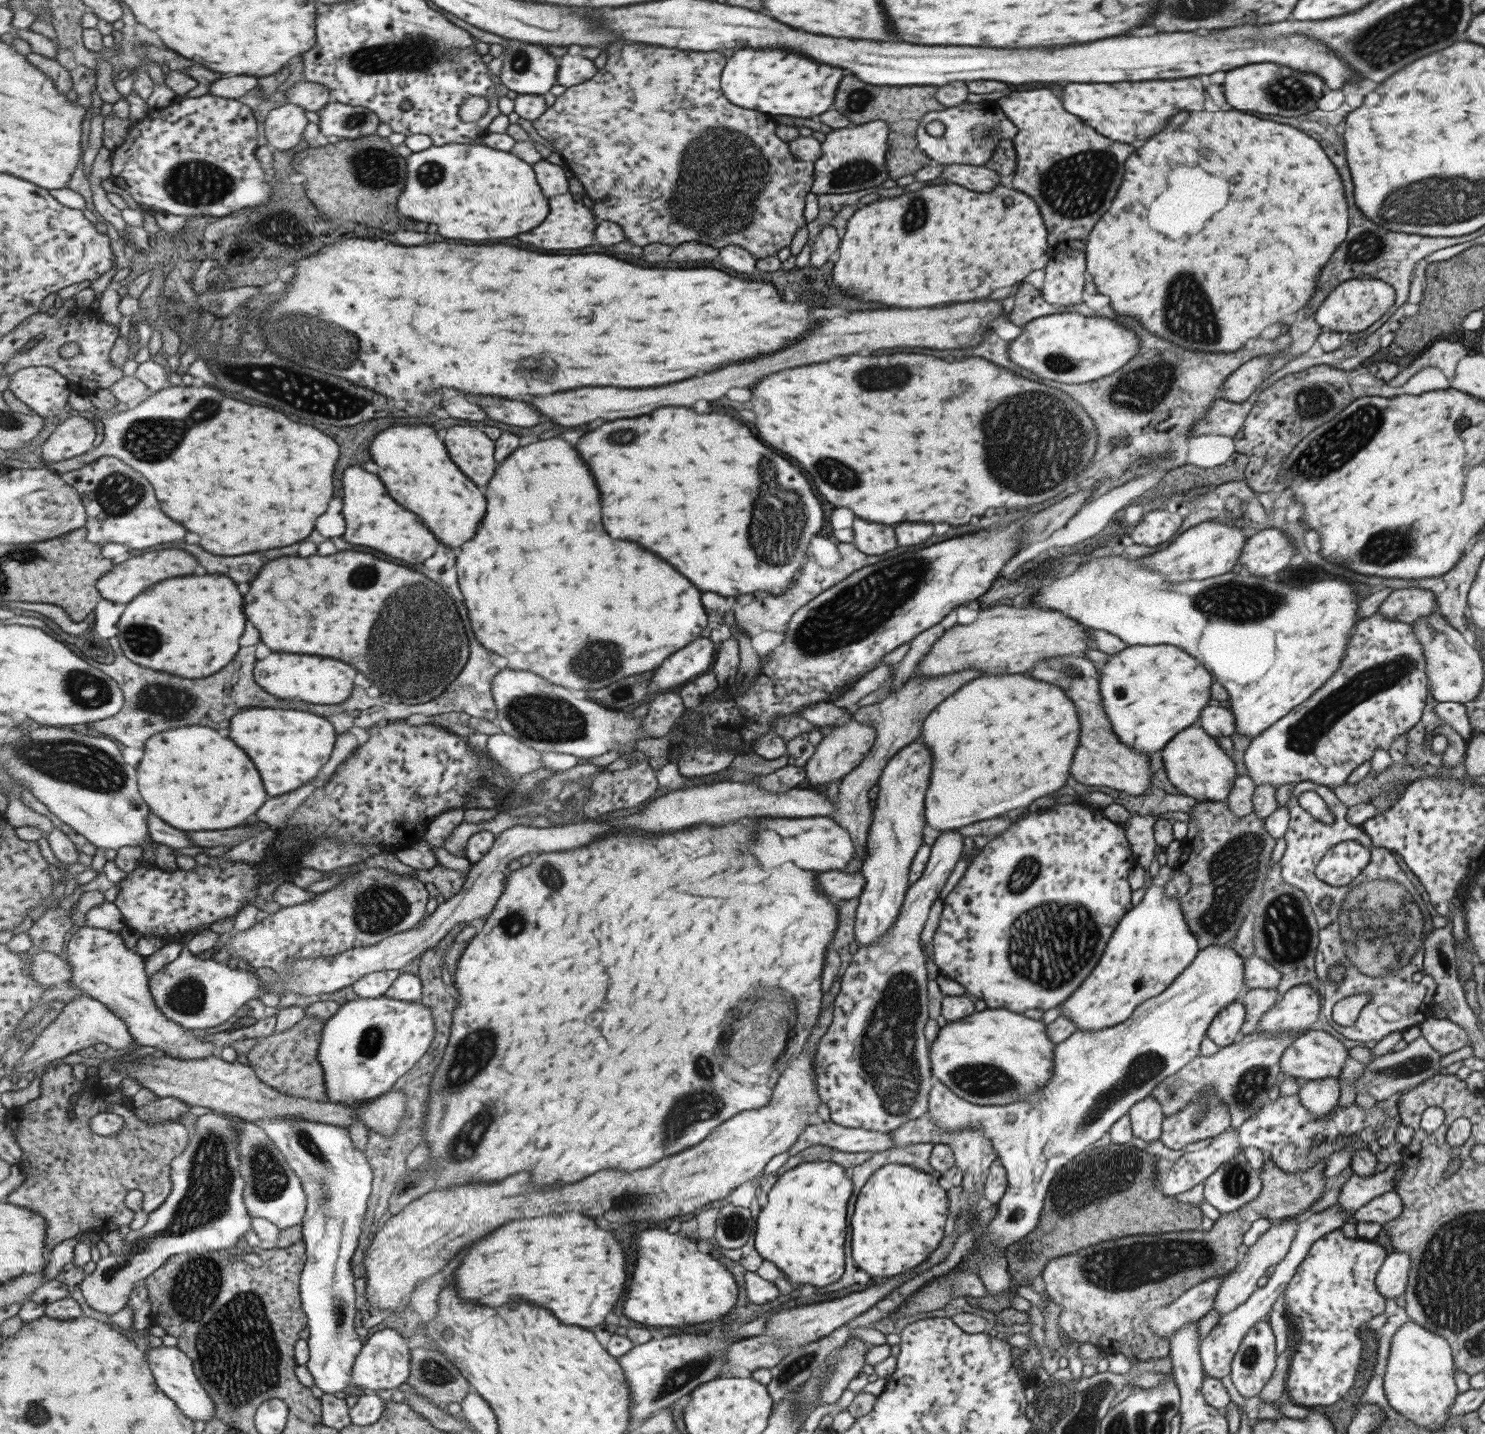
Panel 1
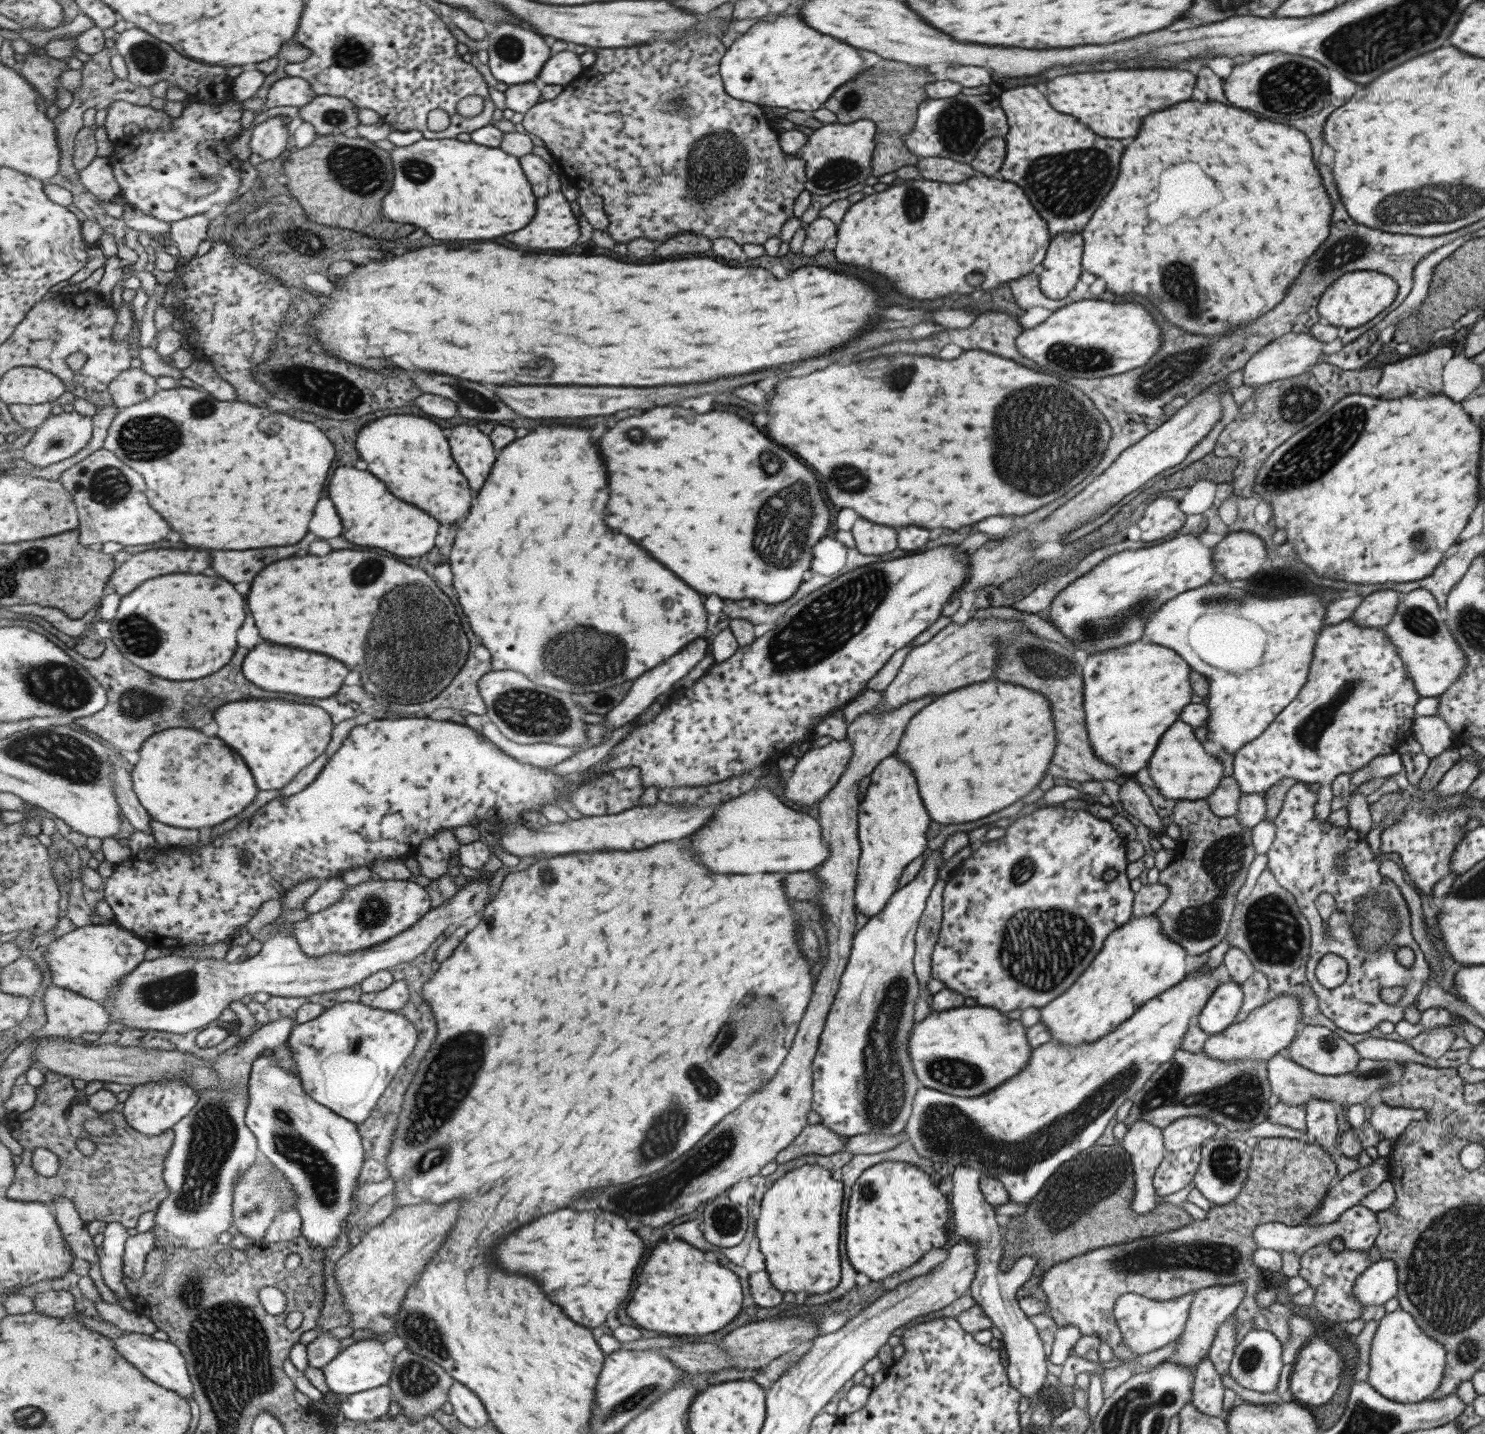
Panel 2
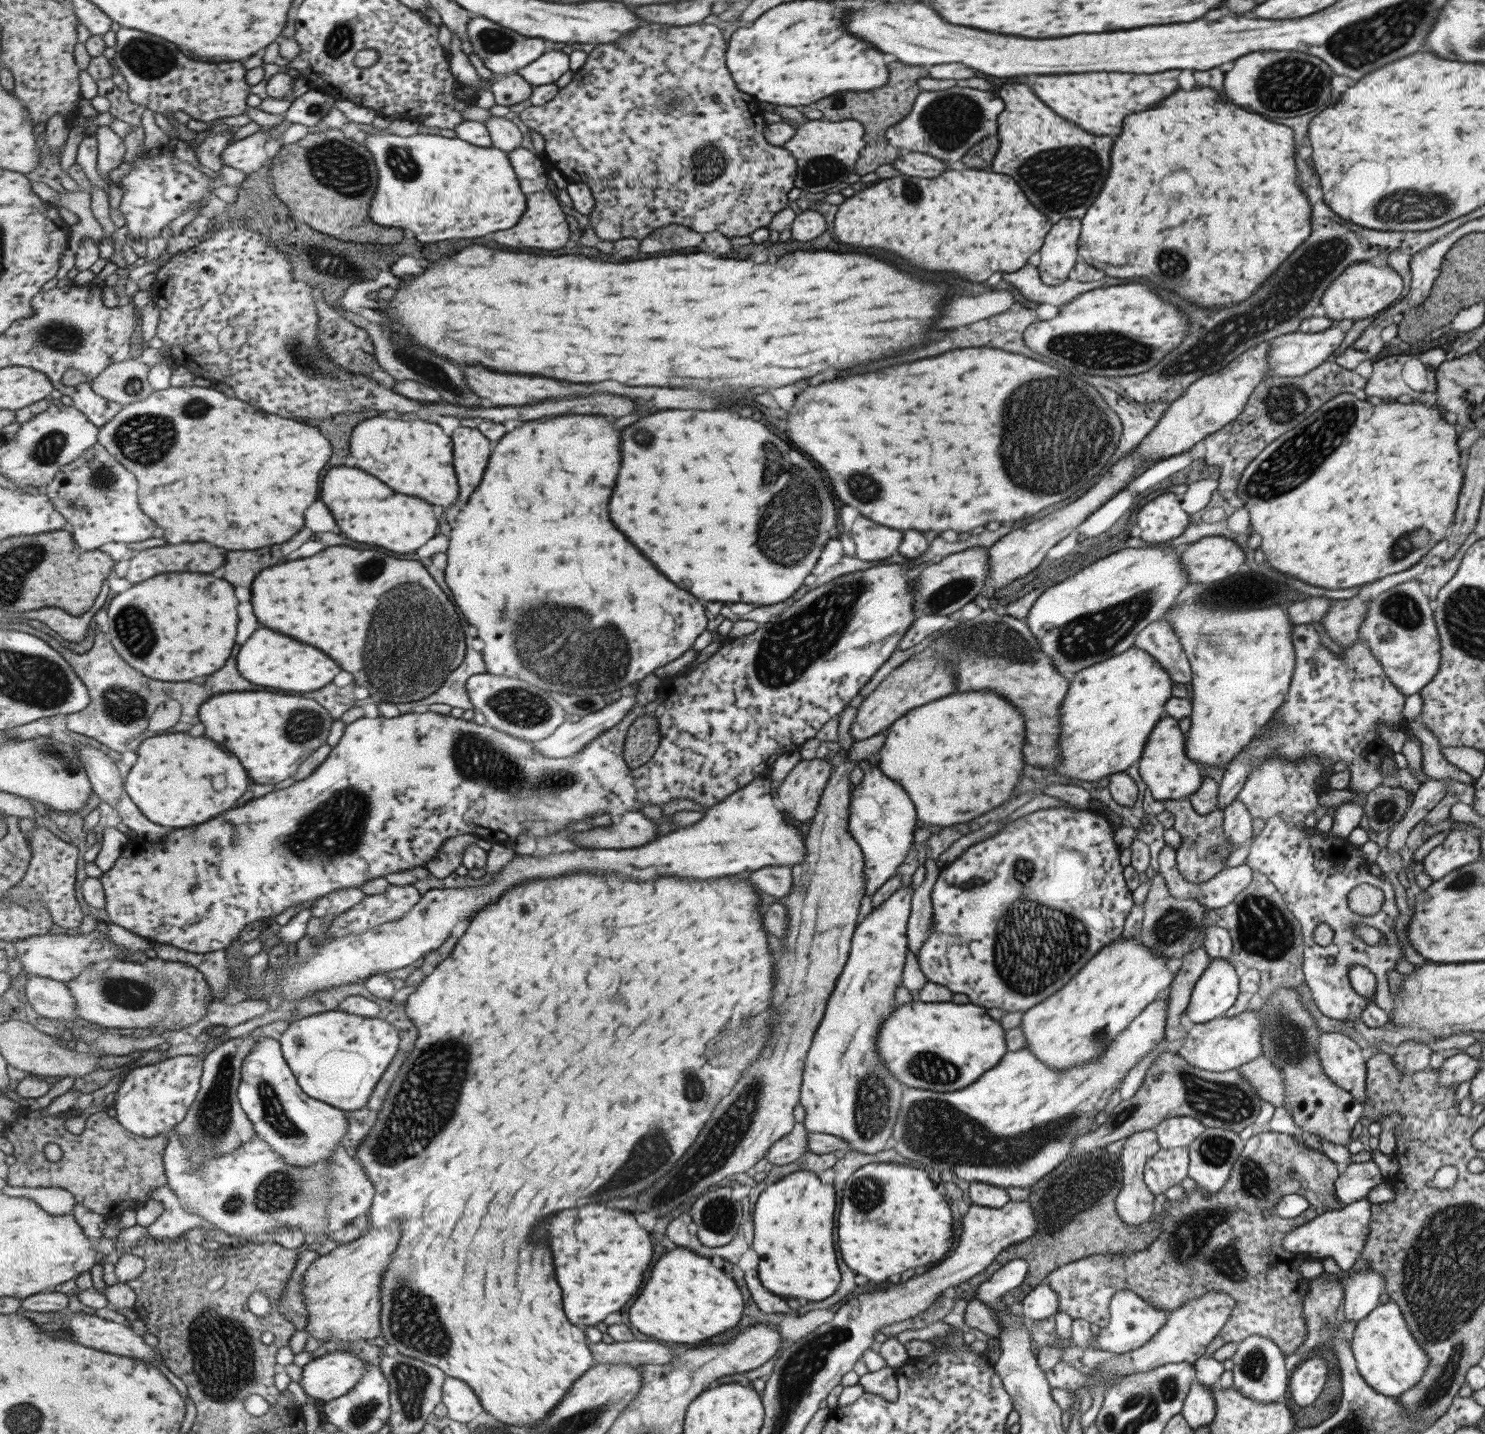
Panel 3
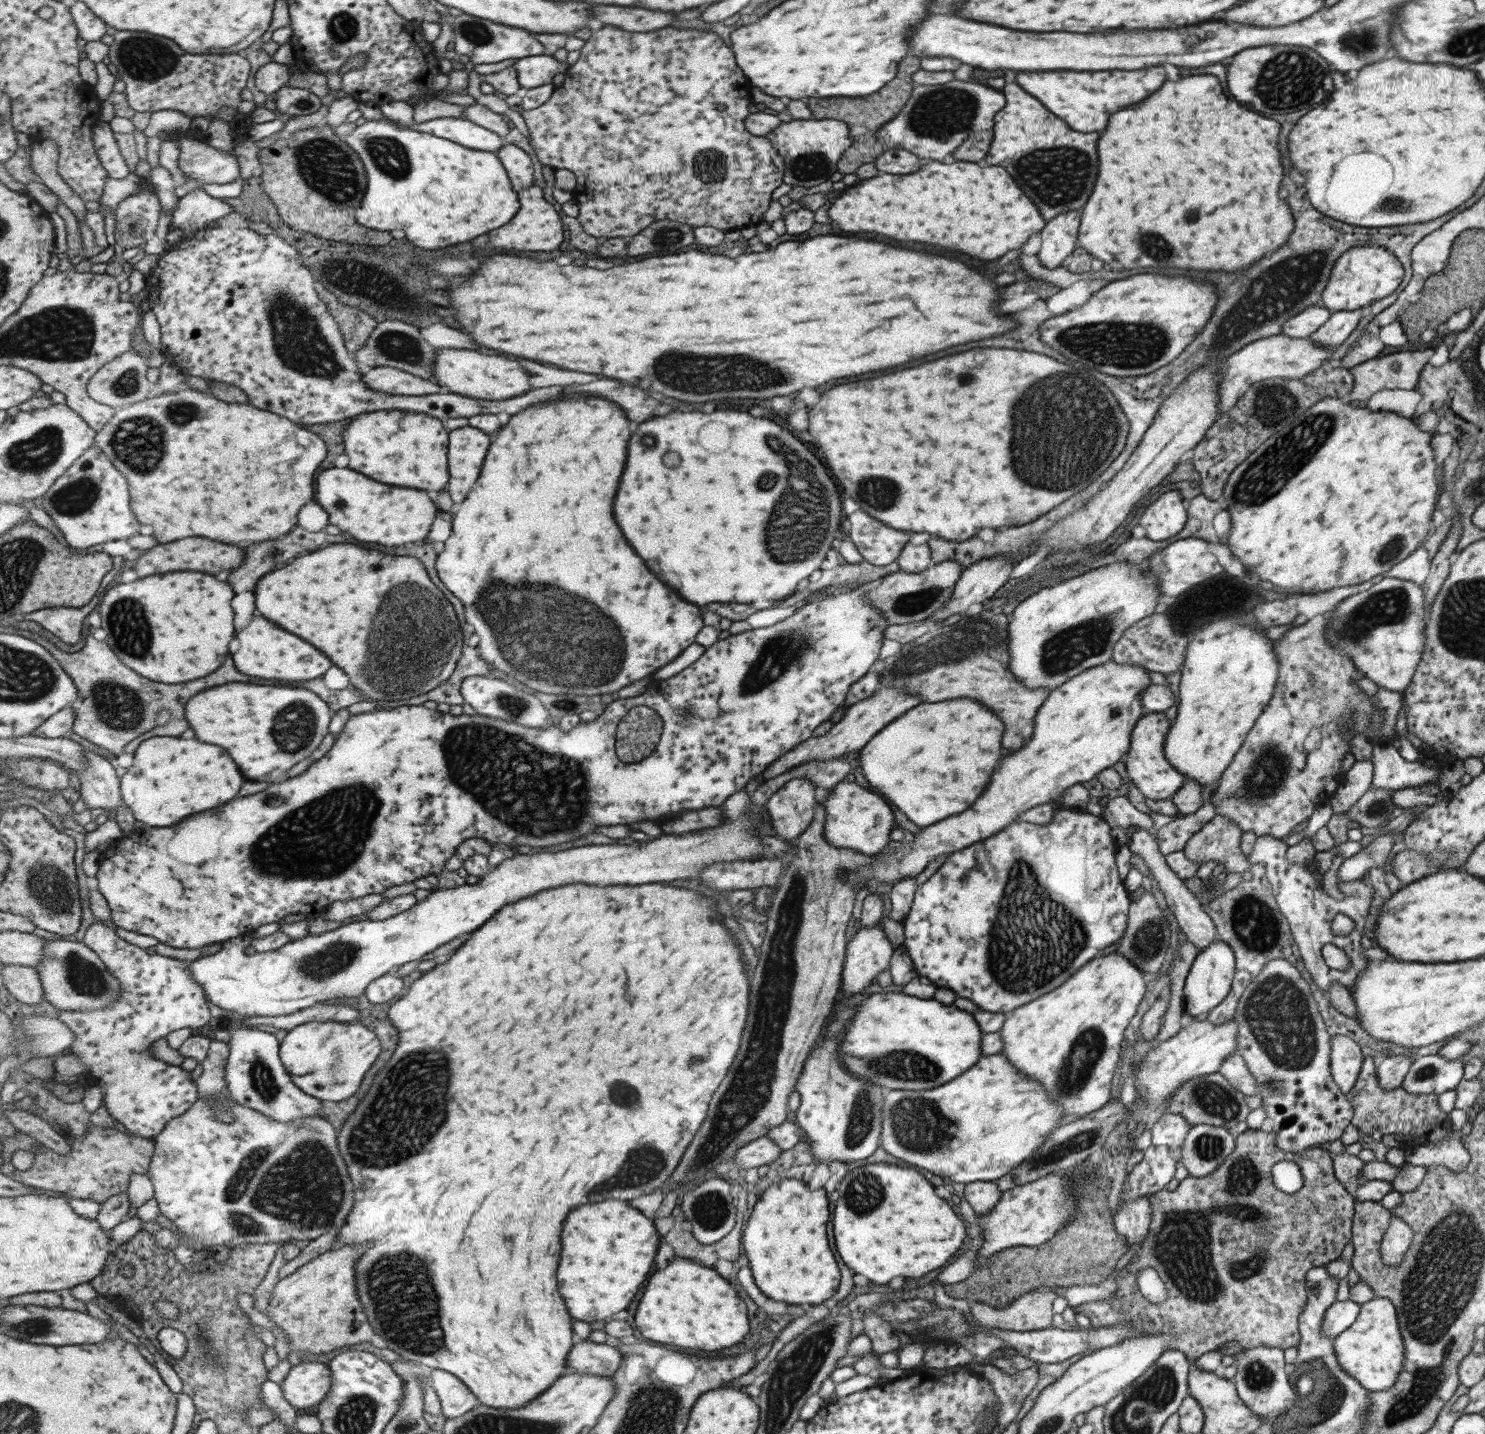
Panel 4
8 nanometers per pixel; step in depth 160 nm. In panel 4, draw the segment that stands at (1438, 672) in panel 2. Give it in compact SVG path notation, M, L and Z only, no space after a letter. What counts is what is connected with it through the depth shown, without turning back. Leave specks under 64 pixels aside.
M1385 577L1373 580L1367 590L1350 594L1334 606L1325 639L1373 684L1401 695L1425 648L1423 602L1420 585L1415 582Z

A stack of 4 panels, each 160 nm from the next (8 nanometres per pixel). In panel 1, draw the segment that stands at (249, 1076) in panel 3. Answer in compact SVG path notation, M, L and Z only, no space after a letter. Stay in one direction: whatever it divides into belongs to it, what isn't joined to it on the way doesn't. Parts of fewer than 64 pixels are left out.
M261 1120L254 1122L261 1127L279 1151L283 1153L287 1162L296 1170L305 1184L305 1193L308 1198L308 1209L302 1222L305 1245L307 1246L308 1260L300 1280L300 1291L304 1311L308 1314L308 1328L310 1334L310 1359L306 1364L315 1385L323 1394L336 1394L342 1392L349 1382L352 1382L352 1366L364 1348L355 1330L355 1316L357 1316L357 1294L355 1294L355 1275L351 1272L351 1258L359 1248L361 1231L368 1212L368 1202L373 1193L374 1174L372 1164L367 1156L353 1144L351 1135L347 1130L335 1124L315 1124L303 1120Z

